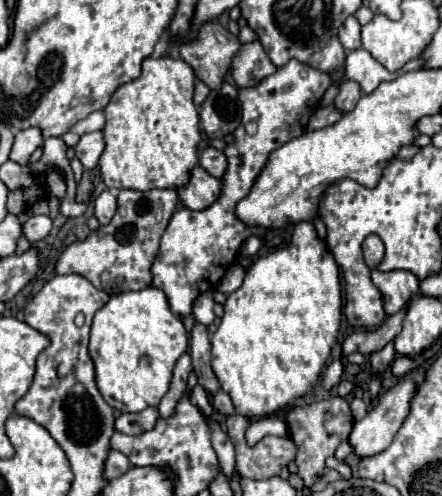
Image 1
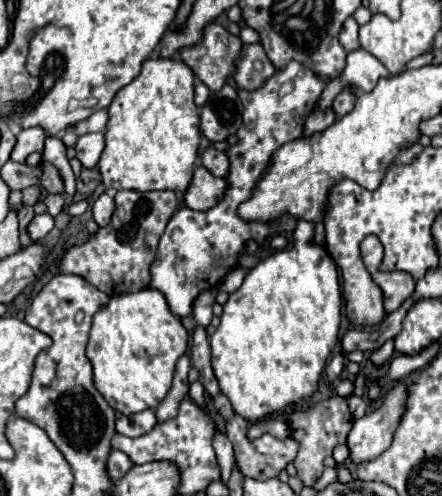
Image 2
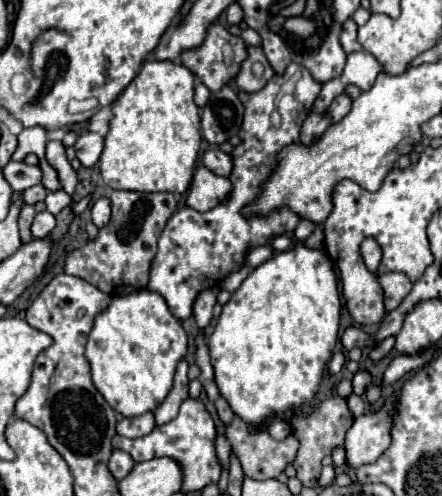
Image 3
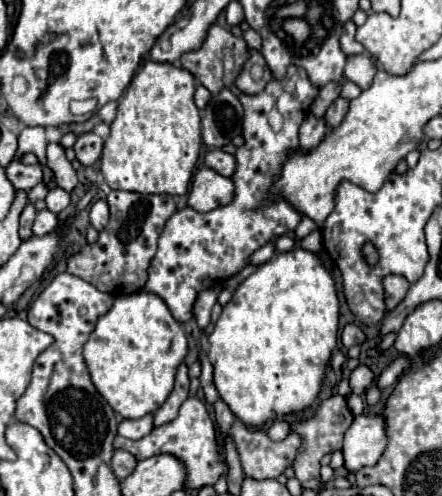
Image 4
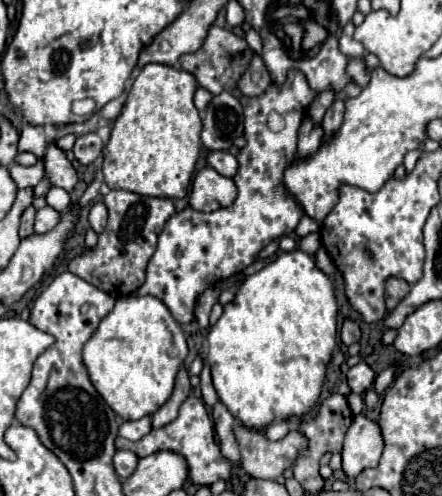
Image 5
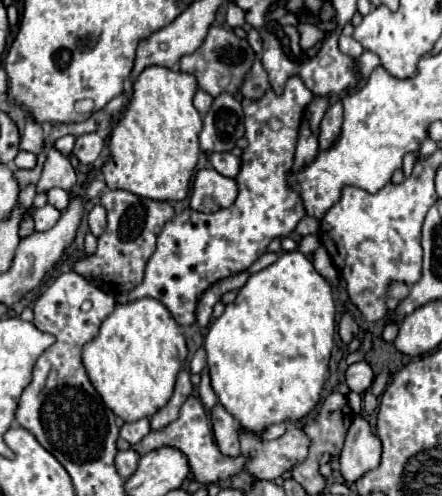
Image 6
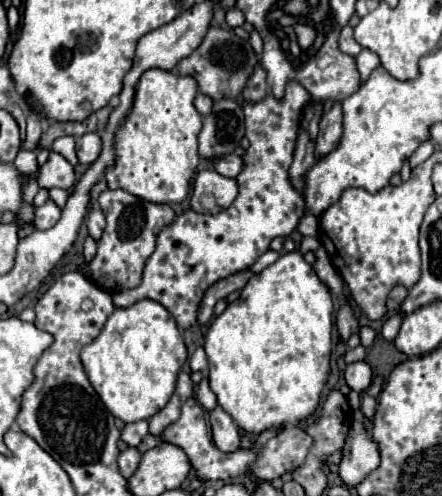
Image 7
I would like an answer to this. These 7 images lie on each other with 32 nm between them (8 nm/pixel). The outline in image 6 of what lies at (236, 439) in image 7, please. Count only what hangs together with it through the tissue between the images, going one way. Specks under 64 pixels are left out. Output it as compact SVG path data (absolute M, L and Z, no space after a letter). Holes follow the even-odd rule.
M216 404L212 408L214 438L216 438L220 452L226 454L226 456L232 456L232 458L240 456L240 444L236 440L236 428L238 428L238 424L232 418L232 414L228 414L222 404Z

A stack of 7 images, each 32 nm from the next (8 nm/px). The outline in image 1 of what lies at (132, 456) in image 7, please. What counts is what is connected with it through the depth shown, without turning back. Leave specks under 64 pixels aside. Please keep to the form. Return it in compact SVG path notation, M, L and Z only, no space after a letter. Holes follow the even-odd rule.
M110 450L106 462L104 462L104 478L106 480L112 480L112 478L118 478L122 476L124 472L128 472L132 468L132 464L128 462L128 458L122 454L122 452L116 452L116 450Z

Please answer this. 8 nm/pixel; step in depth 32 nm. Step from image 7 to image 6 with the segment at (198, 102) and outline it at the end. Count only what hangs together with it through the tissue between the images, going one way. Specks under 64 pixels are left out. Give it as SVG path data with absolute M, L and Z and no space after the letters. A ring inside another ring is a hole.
M198 90L196 96L194 96L194 106L196 106L196 110L198 110L200 114L206 114L208 108L210 108L210 104L212 104L212 96L210 96L208 92L204 92L204 90Z

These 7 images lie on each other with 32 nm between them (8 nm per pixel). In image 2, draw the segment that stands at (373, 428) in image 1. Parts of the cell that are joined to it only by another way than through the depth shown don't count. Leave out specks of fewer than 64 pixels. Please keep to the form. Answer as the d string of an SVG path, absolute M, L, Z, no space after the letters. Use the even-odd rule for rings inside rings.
M410 382L396 384L384 398L378 410L354 420L354 428L348 434L348 448L354 462L372 460L382 454L390 444L392 436L406 412Z

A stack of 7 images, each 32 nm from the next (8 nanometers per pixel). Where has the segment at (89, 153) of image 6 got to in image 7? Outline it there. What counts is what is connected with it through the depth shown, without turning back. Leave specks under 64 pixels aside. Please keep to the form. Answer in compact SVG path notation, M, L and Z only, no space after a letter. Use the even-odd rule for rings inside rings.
M84 134L76 138L76 154L80 164L92 164L102 152L102 138L98 134Z

